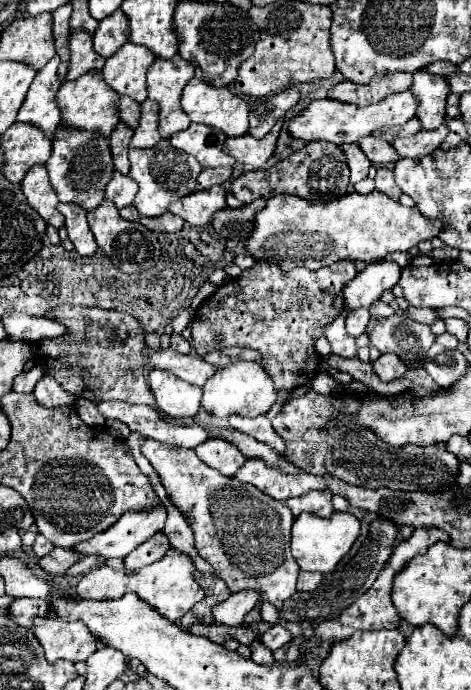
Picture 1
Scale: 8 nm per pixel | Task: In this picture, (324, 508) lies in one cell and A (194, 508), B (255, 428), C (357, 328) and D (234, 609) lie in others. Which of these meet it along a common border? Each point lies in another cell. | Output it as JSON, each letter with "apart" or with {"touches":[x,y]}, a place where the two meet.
{"A":{"touches":[289,509]},"B":"apart","C":"apart","D":"apart"}

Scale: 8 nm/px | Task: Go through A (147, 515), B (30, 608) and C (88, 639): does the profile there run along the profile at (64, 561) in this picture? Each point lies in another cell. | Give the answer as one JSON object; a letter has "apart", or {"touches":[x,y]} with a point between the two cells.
{"A":{"touches":[77,553]},"B":"apart","C":"apart"}

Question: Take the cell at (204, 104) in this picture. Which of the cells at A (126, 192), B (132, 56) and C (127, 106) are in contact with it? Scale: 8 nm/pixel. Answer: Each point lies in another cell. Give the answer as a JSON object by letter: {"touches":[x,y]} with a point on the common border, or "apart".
{"A":"apart","B":"apart","C":"apart"}

